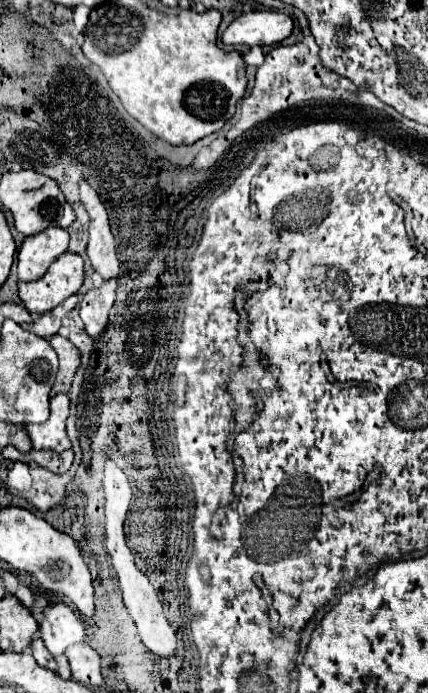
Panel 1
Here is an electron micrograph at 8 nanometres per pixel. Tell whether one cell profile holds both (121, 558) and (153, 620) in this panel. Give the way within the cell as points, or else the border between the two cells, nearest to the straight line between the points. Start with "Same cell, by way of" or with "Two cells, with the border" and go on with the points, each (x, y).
Same cell, by way of (136, 589)

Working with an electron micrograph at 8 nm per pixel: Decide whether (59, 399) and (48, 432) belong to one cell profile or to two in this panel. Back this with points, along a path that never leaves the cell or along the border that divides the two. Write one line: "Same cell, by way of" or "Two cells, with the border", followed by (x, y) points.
Same cell, by way of (56, 416)

